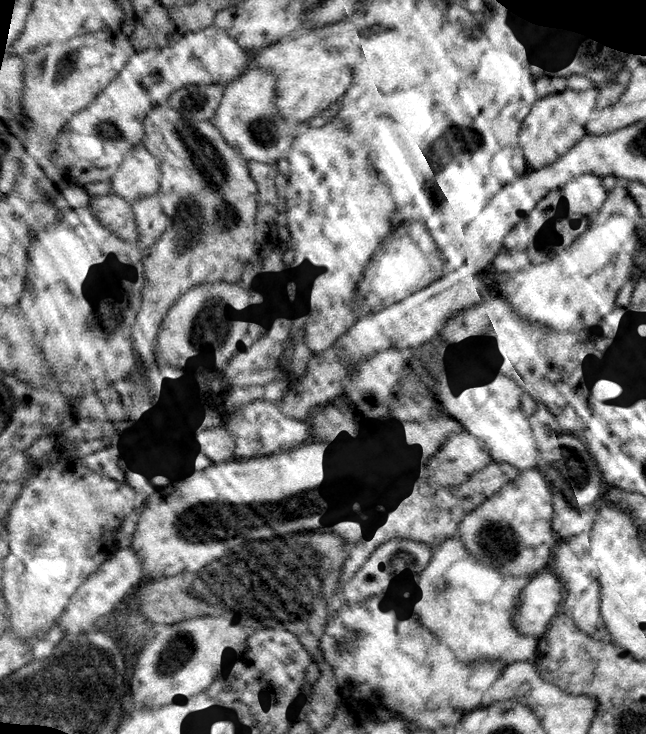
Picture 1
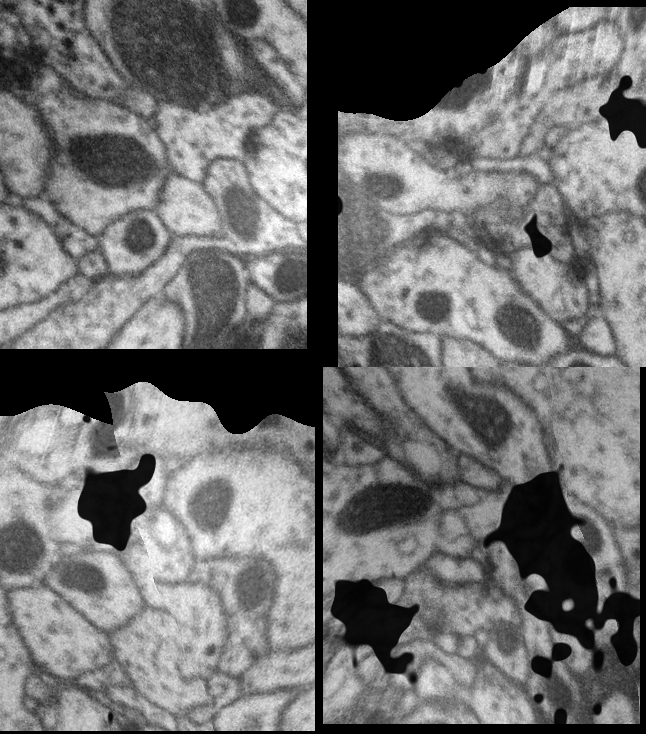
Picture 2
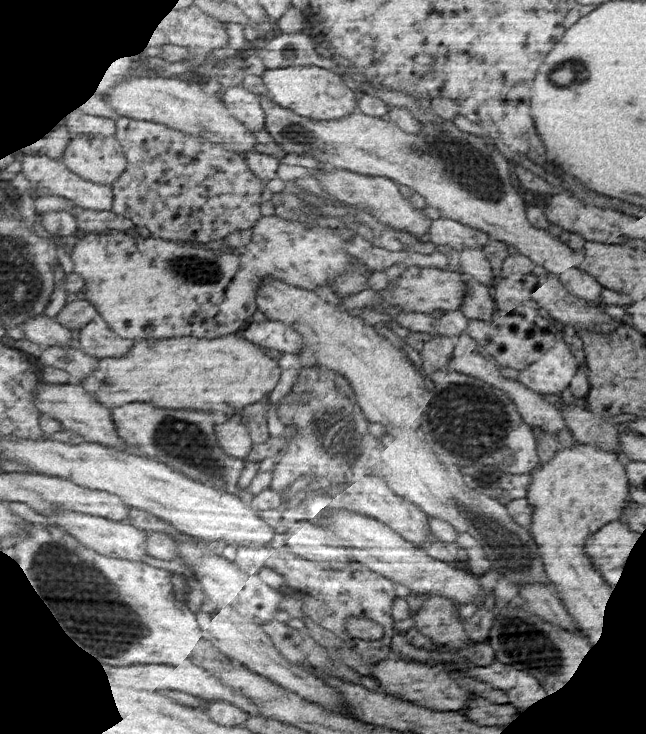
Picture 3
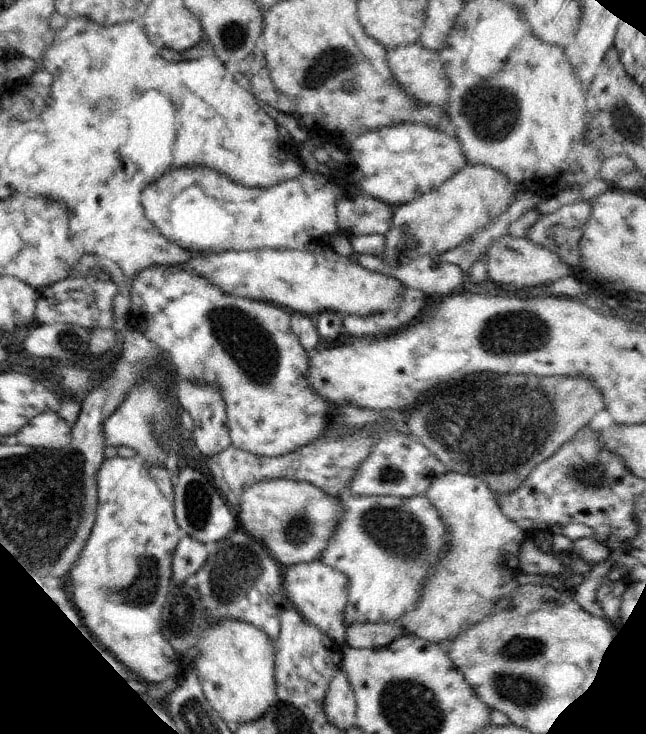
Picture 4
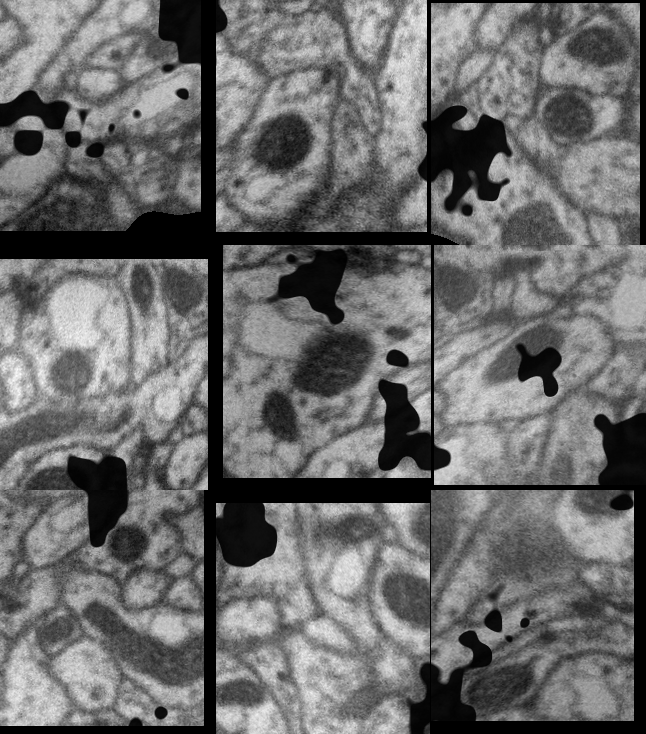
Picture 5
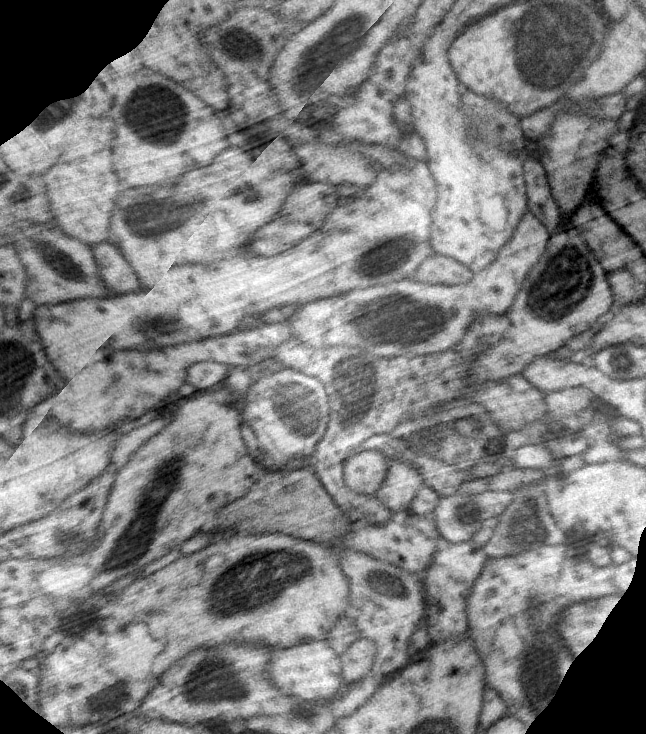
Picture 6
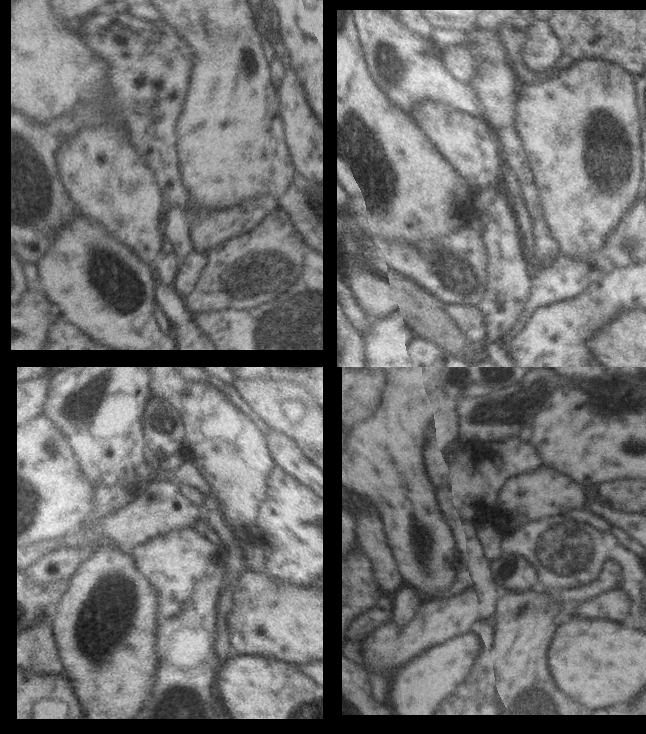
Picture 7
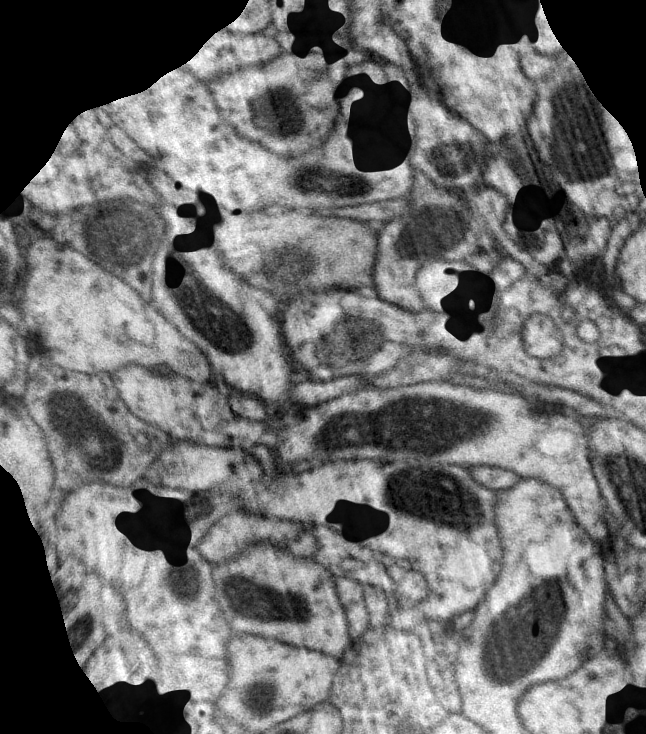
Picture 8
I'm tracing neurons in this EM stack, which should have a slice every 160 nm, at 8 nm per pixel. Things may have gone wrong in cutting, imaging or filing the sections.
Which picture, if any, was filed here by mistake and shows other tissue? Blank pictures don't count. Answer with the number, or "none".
3

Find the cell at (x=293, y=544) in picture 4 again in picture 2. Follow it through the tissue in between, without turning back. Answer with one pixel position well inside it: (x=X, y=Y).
(x=185, y=206)

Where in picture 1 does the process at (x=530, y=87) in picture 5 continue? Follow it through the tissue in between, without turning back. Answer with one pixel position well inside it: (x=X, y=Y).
(x=556, y=373)

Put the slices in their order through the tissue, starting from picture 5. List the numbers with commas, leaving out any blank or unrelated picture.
5, 1, 4, 2, 8, 6, 7

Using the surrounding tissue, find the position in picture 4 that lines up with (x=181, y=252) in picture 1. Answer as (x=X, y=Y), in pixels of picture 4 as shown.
(x=387, y=99)

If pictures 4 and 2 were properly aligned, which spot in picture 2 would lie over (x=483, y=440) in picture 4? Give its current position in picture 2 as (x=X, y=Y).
(x=143, y=44)

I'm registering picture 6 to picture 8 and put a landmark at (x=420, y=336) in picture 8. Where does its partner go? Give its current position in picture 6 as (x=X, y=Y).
(x=360, y=409)

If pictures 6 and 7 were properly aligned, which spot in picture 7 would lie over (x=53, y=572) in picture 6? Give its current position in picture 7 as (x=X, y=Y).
(x=209, y=21)

